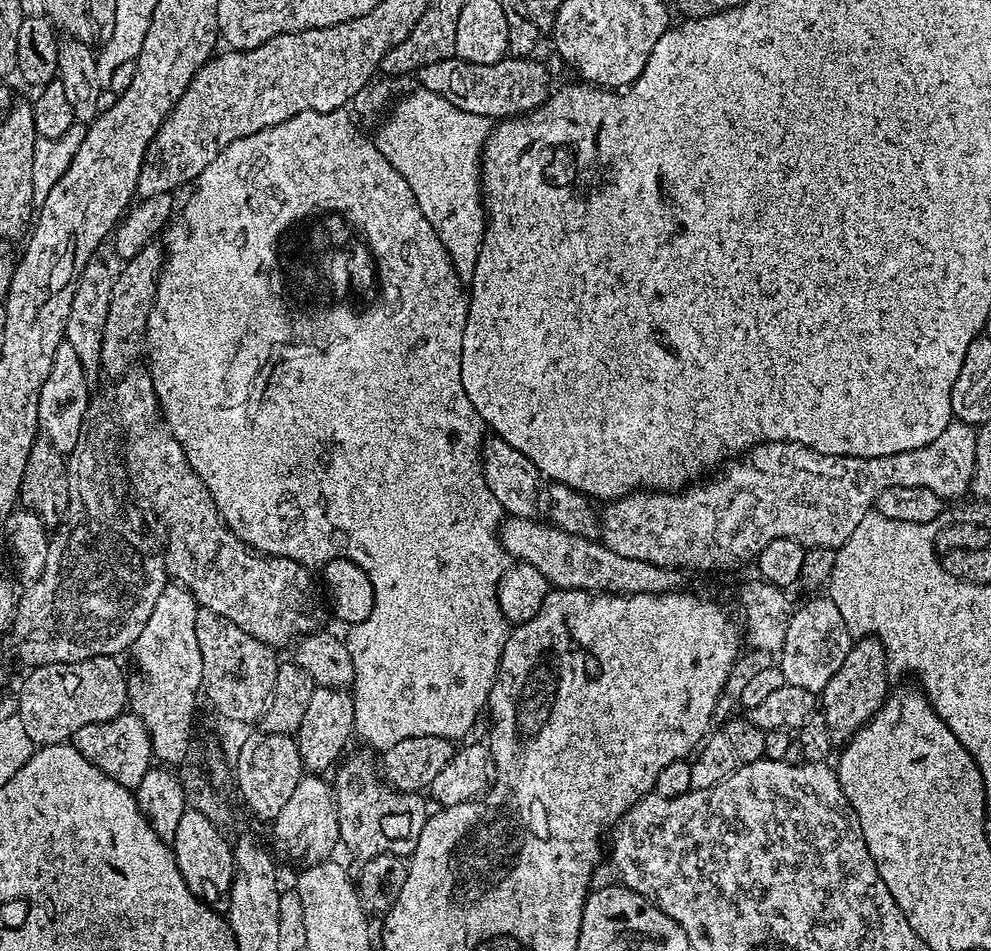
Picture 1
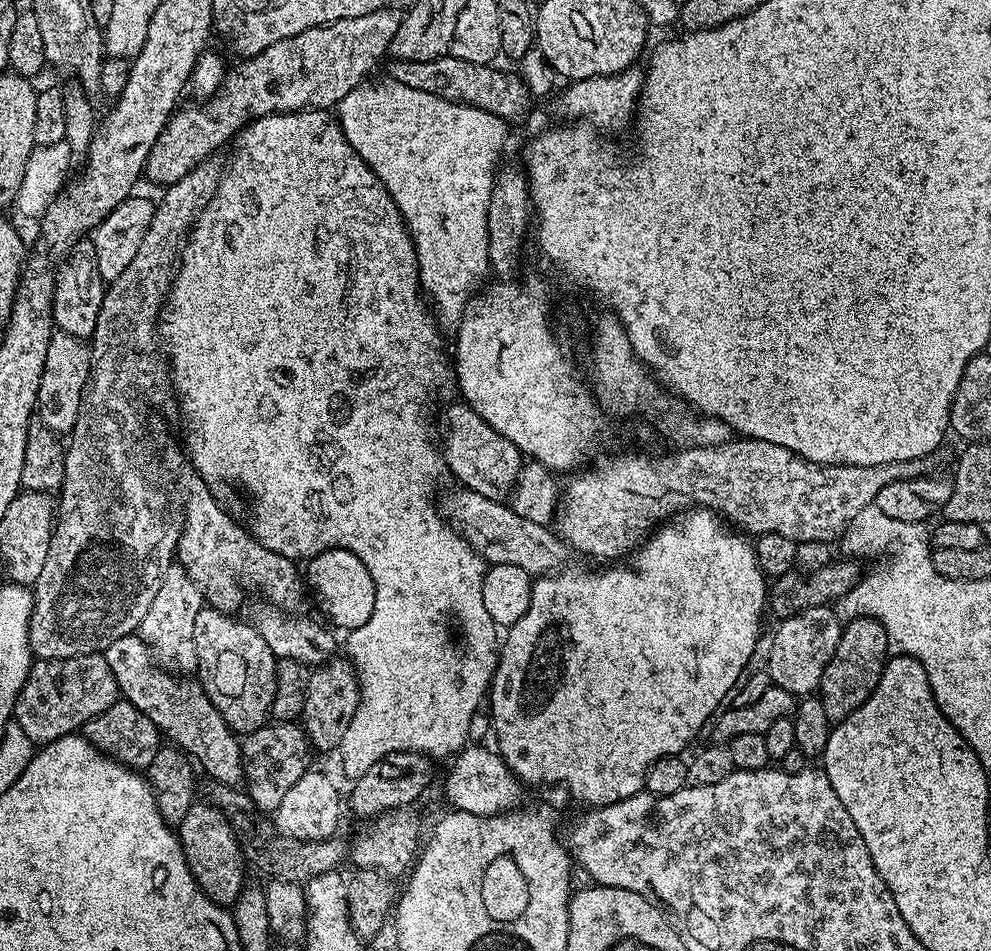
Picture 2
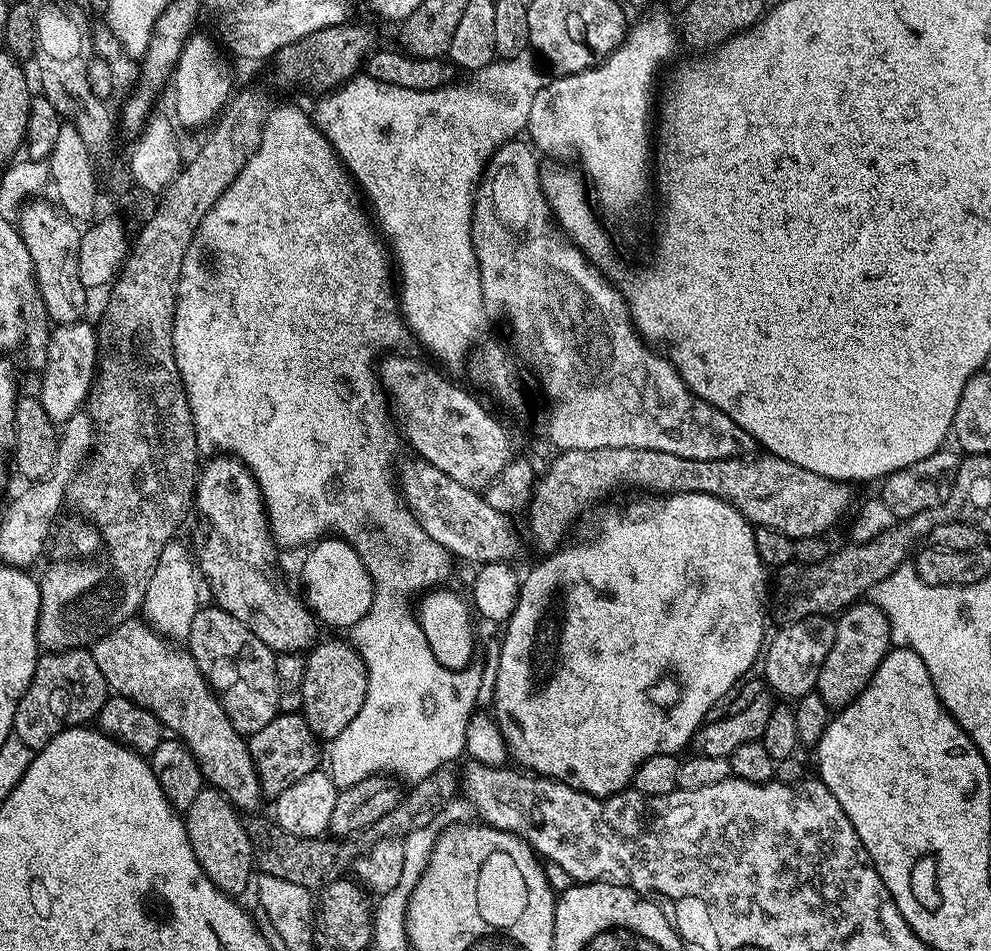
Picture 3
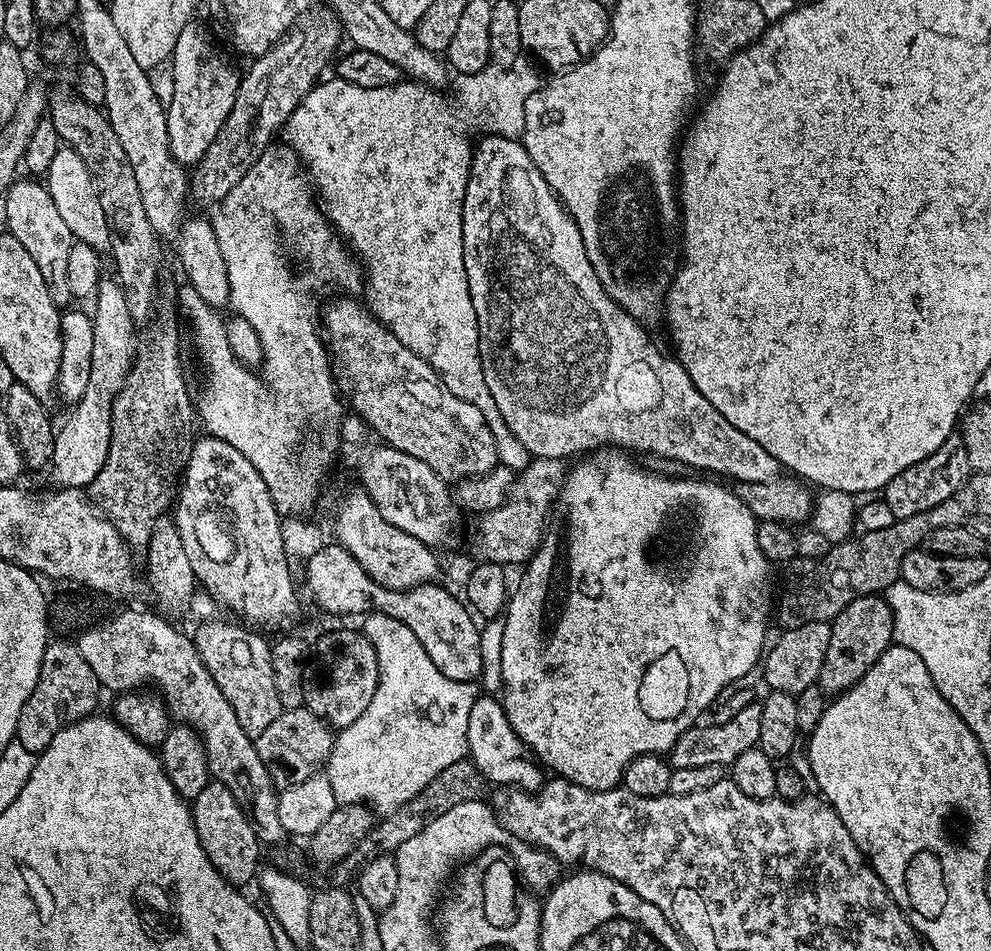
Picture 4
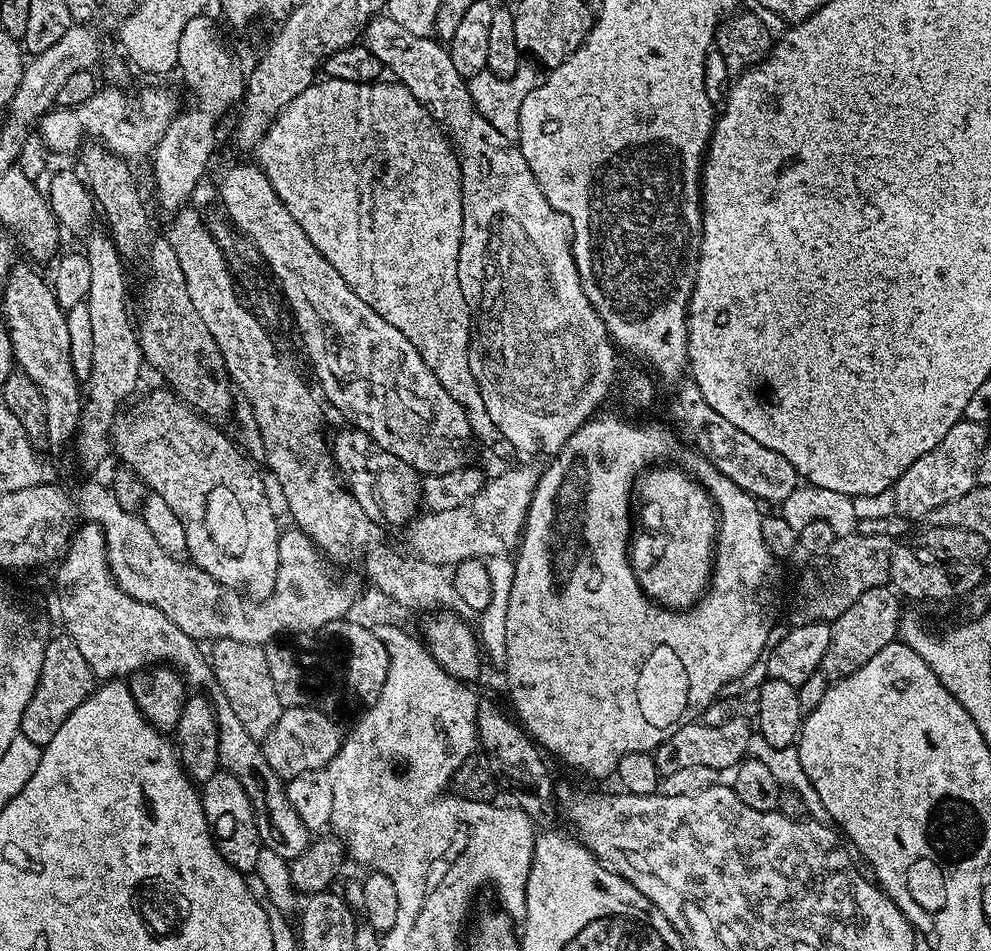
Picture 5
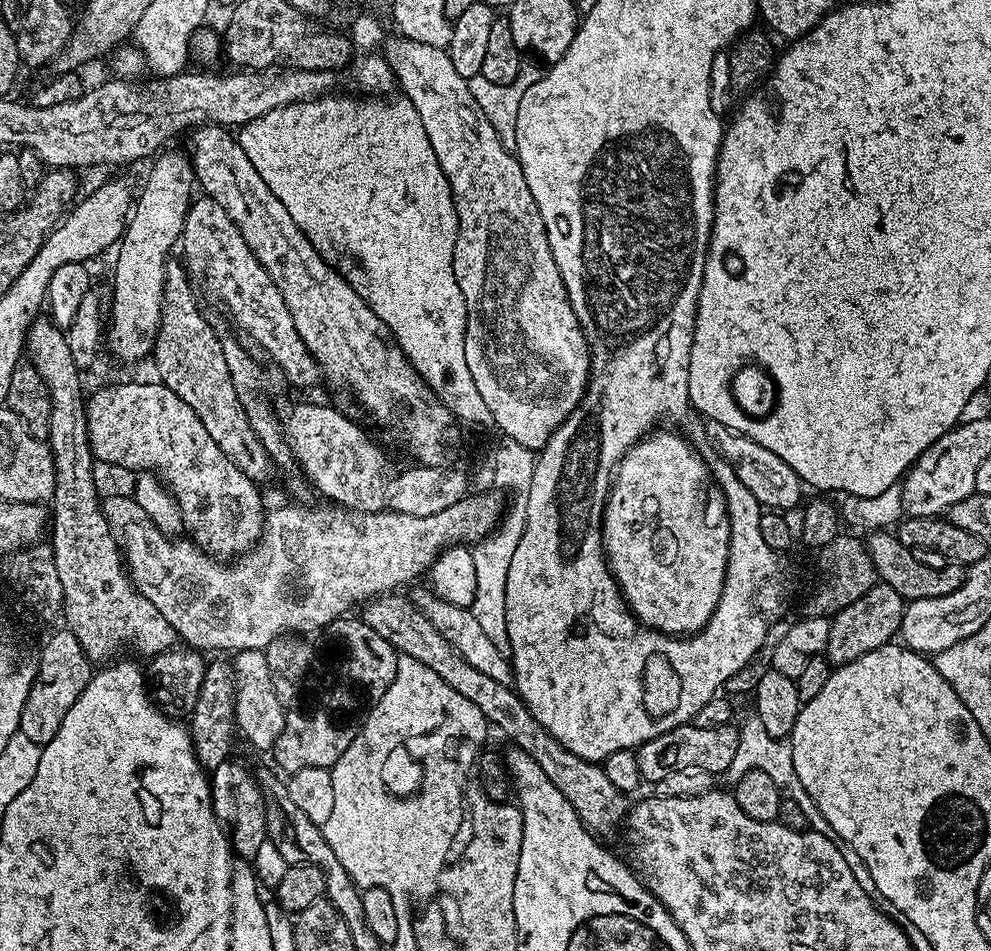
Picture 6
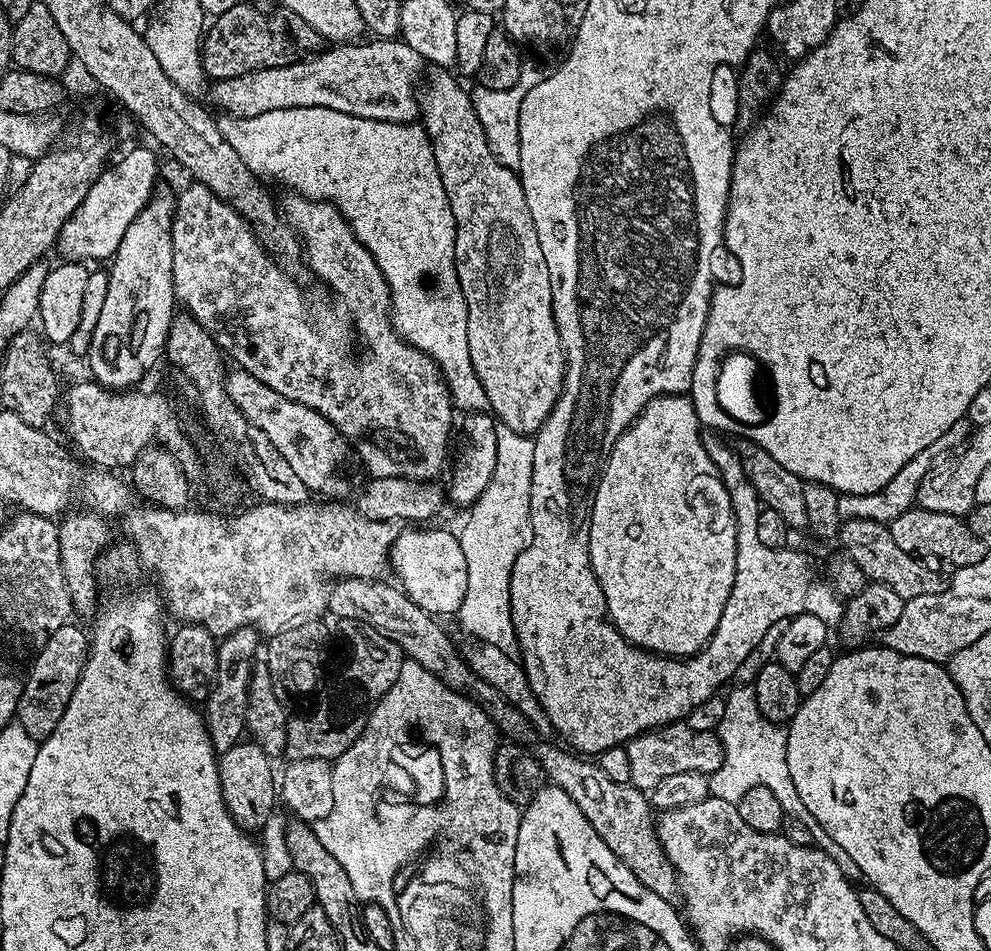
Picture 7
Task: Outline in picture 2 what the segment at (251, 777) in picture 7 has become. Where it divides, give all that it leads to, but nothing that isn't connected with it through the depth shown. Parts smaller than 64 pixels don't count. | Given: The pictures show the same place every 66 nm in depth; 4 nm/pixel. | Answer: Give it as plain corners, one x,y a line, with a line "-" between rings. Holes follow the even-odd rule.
197,802
186,810
186,818
178,825
180,845
186,854
186,862
202,889
215,904
232,906
246,888
244,868
246,861
238,838
230,822
219,808
207,802

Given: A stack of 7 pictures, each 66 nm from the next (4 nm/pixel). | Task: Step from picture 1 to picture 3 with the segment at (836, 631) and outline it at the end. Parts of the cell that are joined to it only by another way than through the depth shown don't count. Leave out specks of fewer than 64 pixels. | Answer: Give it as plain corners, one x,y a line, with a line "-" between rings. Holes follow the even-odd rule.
811,616
793,624
785,624
779,630
781,632
773,640
771,637
767,641
766,651
762,656
763,679
777,697
799,698
815,689
822,662
826,662
826,654
830,654
830,646
834,646
836,620
831,616

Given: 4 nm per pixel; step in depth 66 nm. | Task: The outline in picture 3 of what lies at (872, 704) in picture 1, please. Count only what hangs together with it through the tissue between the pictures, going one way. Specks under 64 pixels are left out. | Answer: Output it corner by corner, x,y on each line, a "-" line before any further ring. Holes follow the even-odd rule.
857,602
845,608
836,620
834,646
830,646
826,662
822,662
814,691
821,696
829,710
844,708
859,698
862,690
866,690
882,658
886,658
892,647
890,622
881,608
871,602

